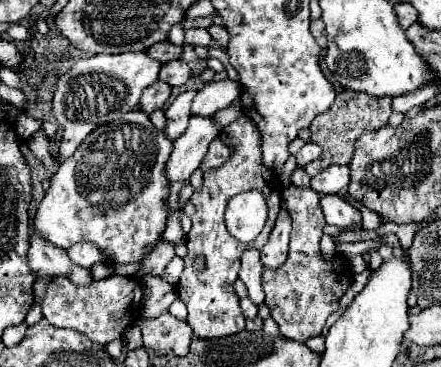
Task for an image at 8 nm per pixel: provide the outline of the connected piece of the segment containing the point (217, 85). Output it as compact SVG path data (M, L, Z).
M231 78L213 80L213 82L205 84L193 98L191 114L201 116L201 118L211 118L217 110L231 106L233 100L239 98L239 94L241 94L241 90L235 80L231 80Z

